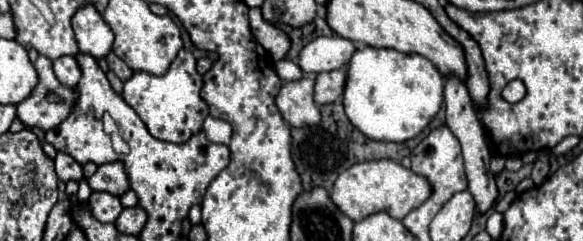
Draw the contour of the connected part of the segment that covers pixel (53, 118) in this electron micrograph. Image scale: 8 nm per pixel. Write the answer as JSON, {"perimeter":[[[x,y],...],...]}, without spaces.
{"perimeter":[[[38,56],[34,66],[40,82],[32,96],[18,104],[16,116],[28,128],[52,130],[70,114],[72,104],[76,100],[76,92],[58,82],[58,78],[52,72],[50,58]]]}

